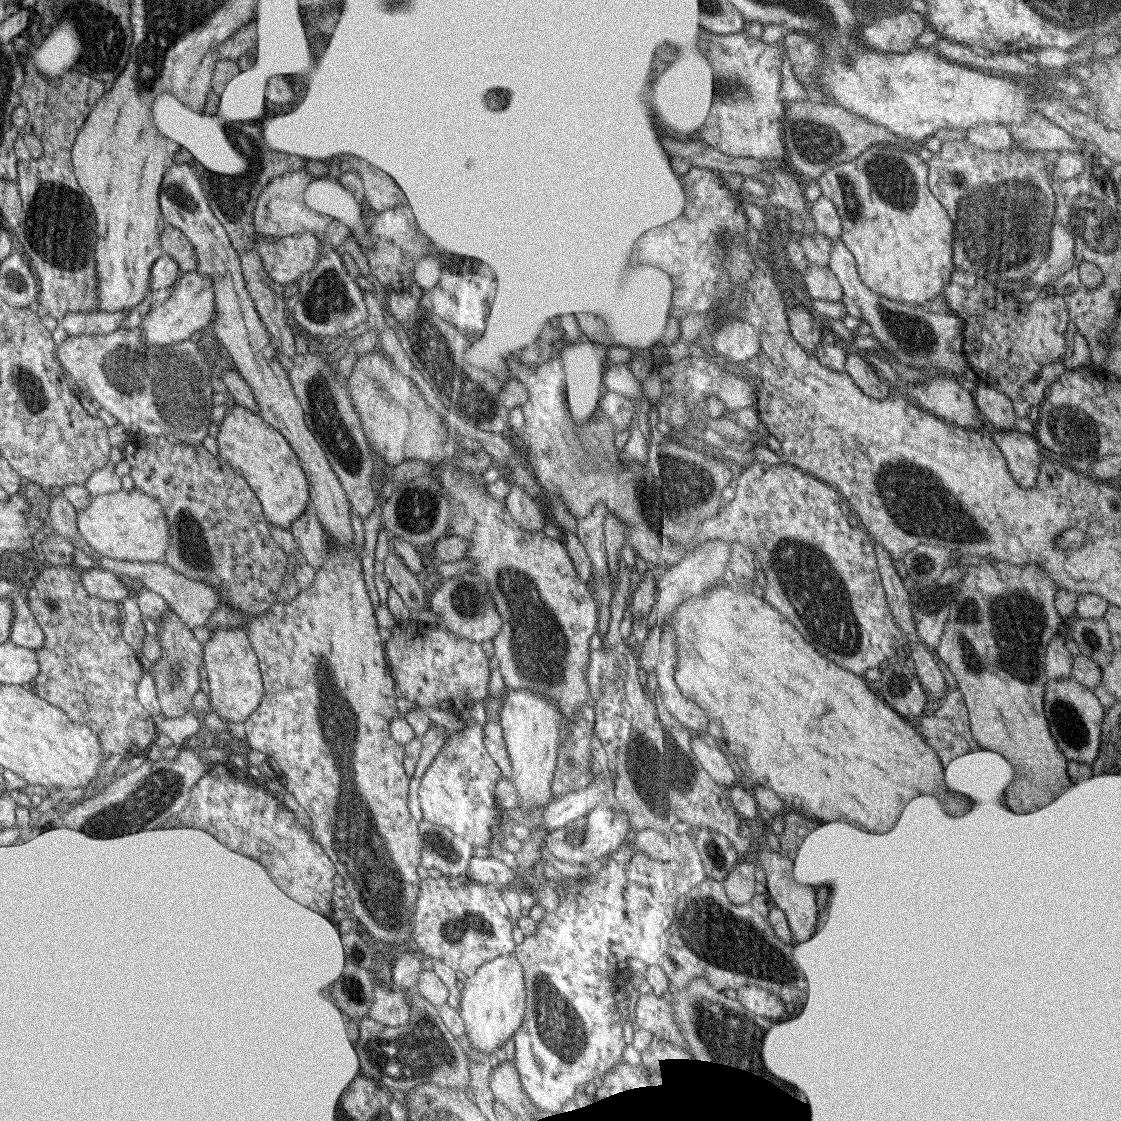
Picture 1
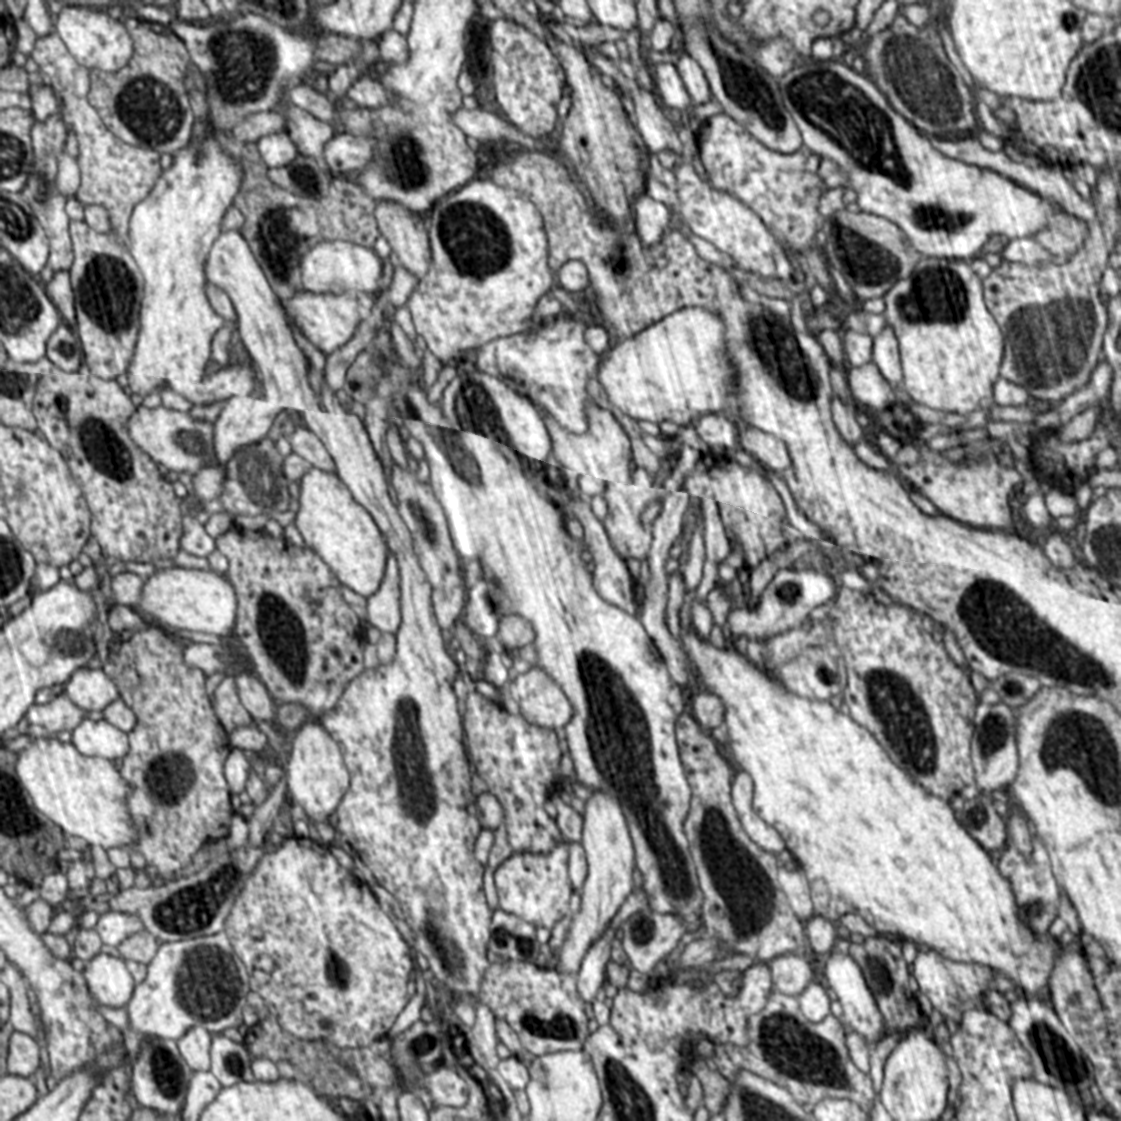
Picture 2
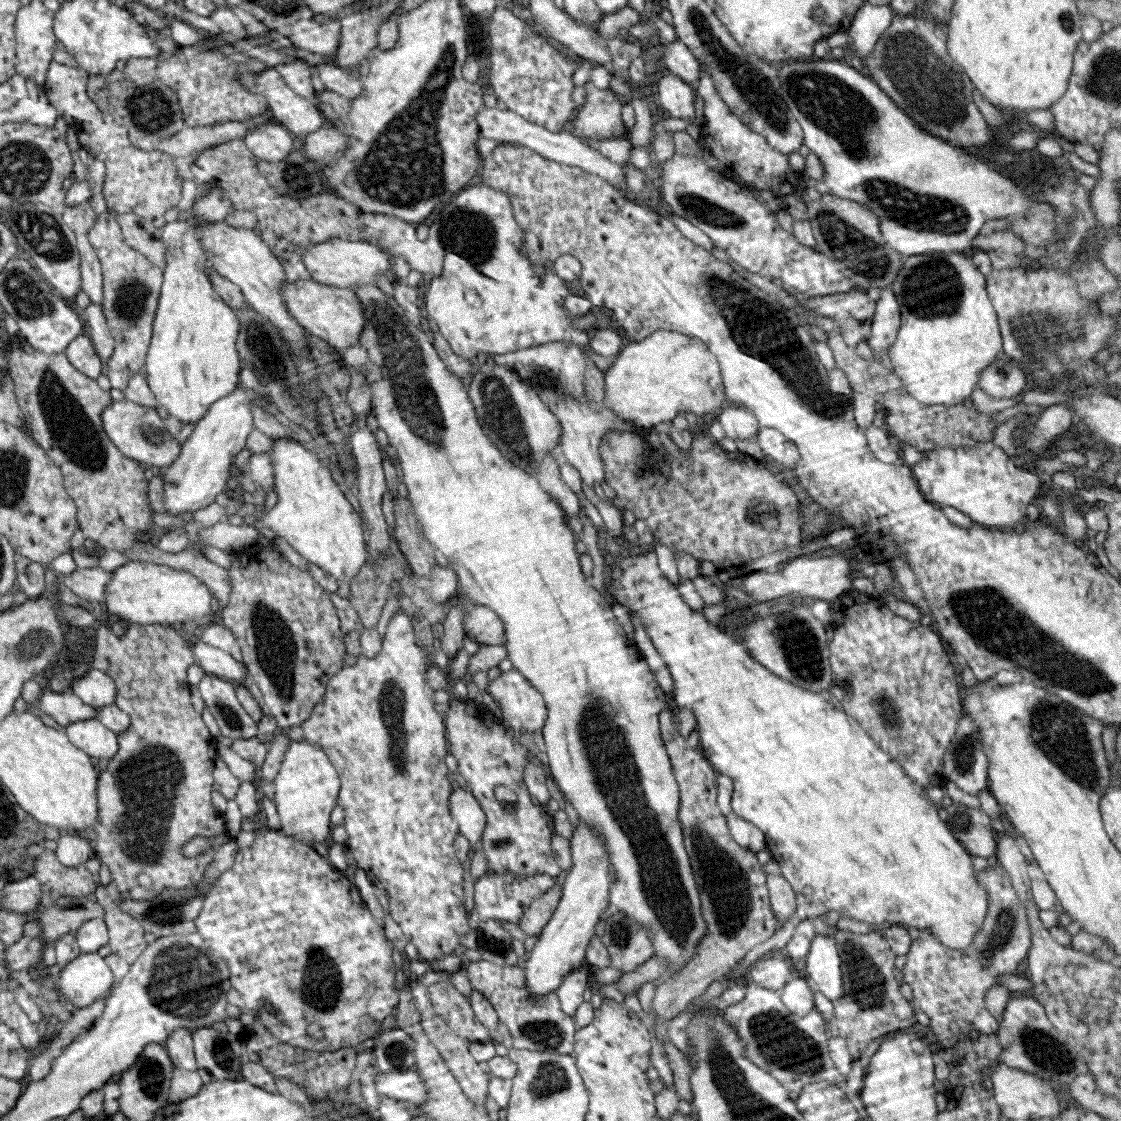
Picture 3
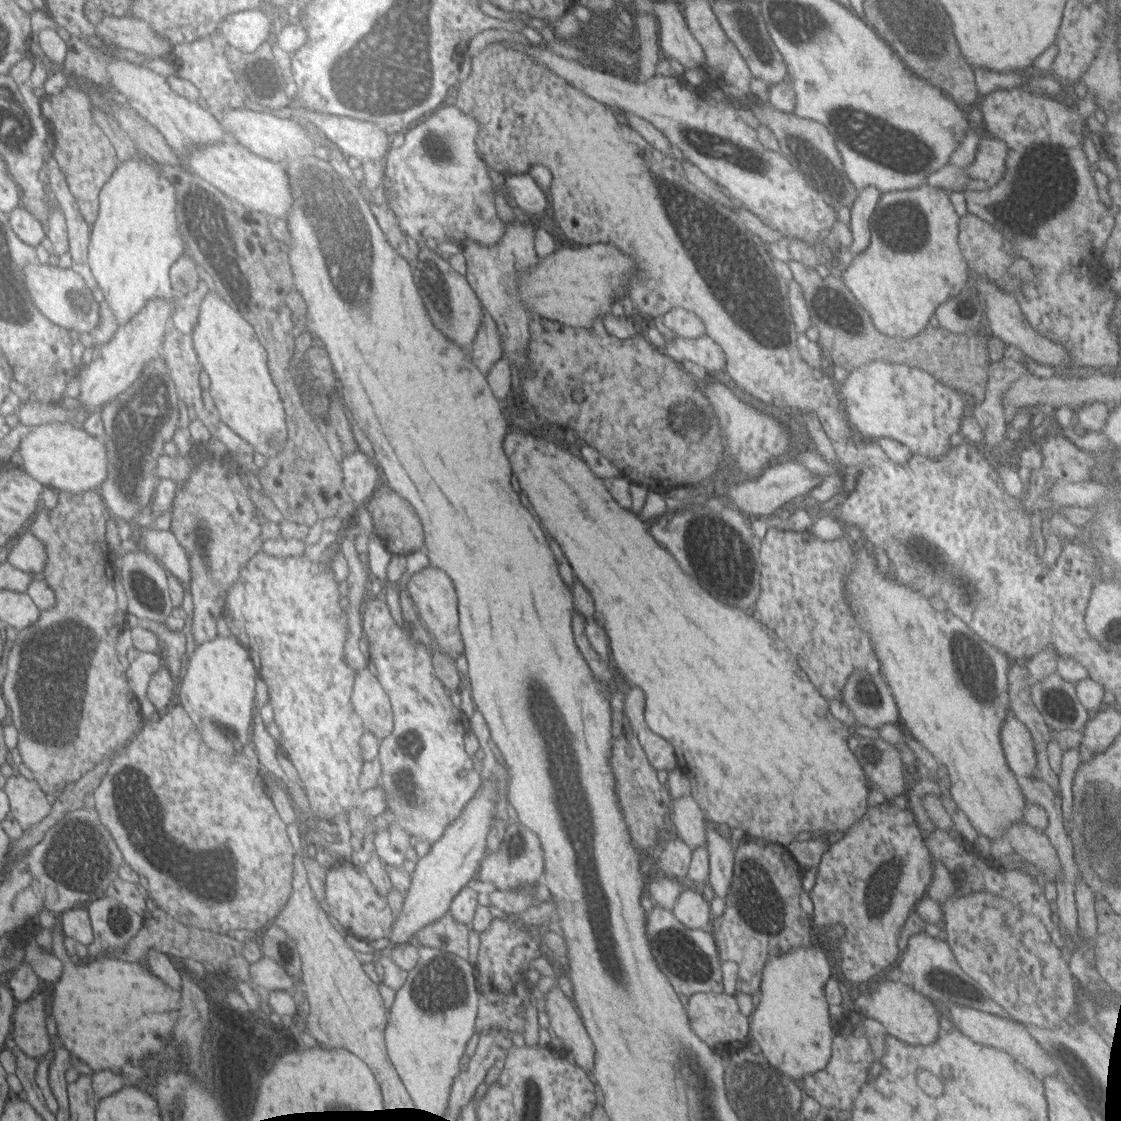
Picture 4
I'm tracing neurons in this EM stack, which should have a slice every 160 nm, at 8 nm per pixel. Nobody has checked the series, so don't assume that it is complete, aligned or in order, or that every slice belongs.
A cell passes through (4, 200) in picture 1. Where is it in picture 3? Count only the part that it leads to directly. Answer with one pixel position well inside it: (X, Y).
(104, 341)

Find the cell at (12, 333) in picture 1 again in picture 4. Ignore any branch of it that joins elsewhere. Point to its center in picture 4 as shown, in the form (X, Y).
(40, 351)

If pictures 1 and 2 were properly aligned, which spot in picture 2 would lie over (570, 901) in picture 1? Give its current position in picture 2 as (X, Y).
(655, 991)

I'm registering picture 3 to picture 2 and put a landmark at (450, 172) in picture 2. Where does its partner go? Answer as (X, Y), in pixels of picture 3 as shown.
(457, 172)

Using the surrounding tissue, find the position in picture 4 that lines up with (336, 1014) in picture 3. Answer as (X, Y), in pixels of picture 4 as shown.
(242, 901)

